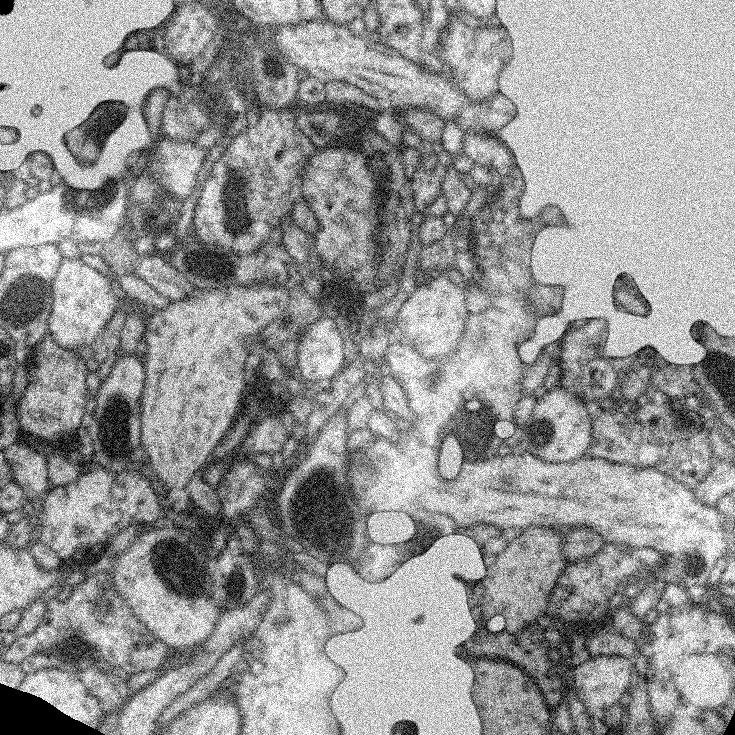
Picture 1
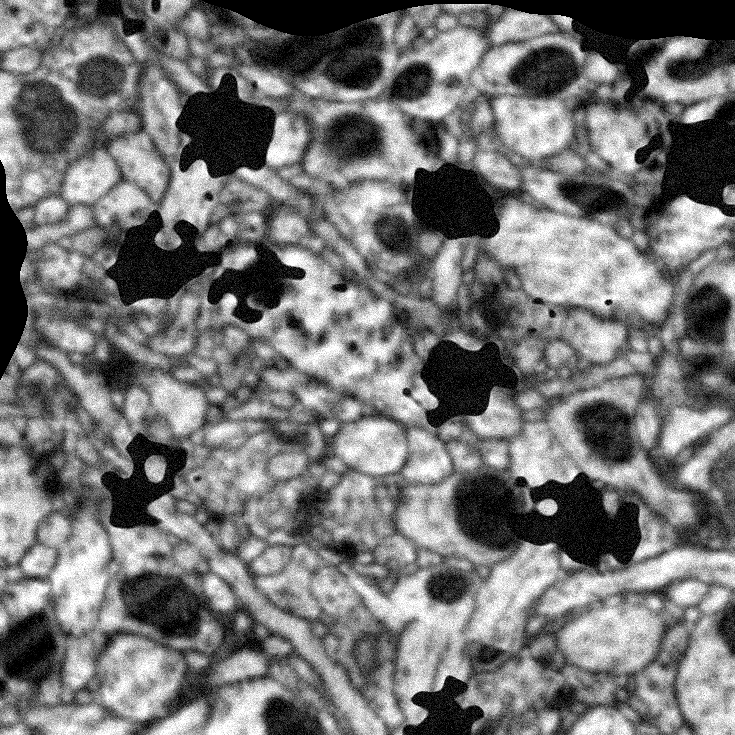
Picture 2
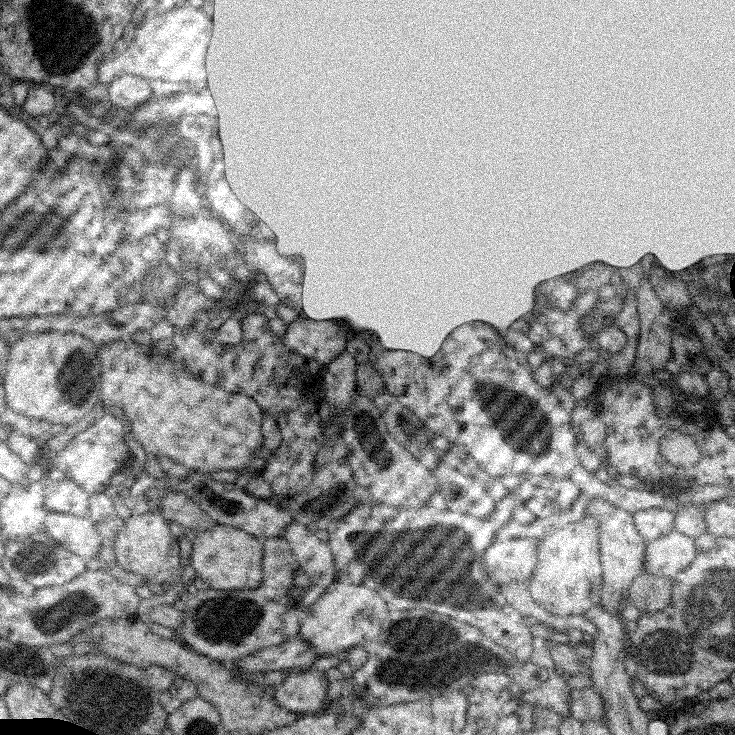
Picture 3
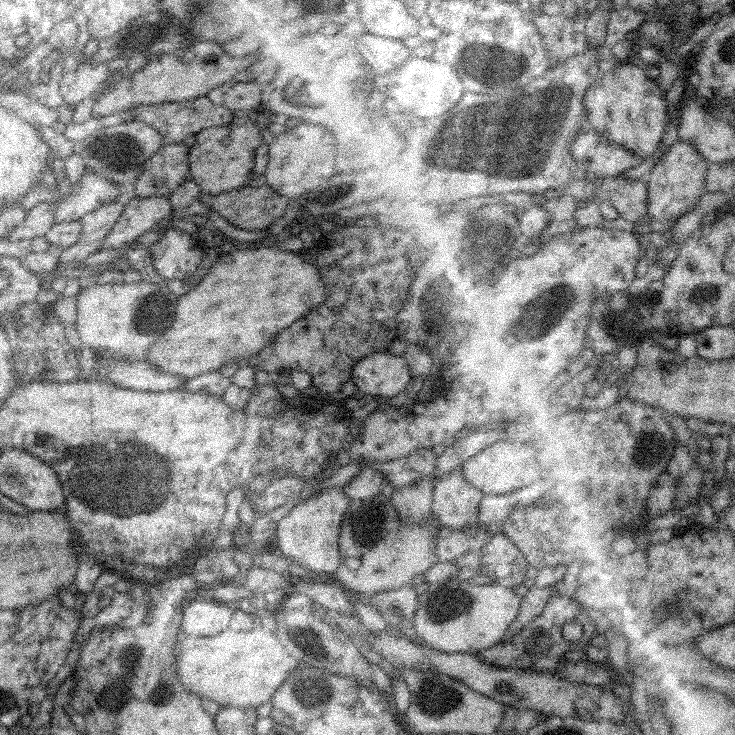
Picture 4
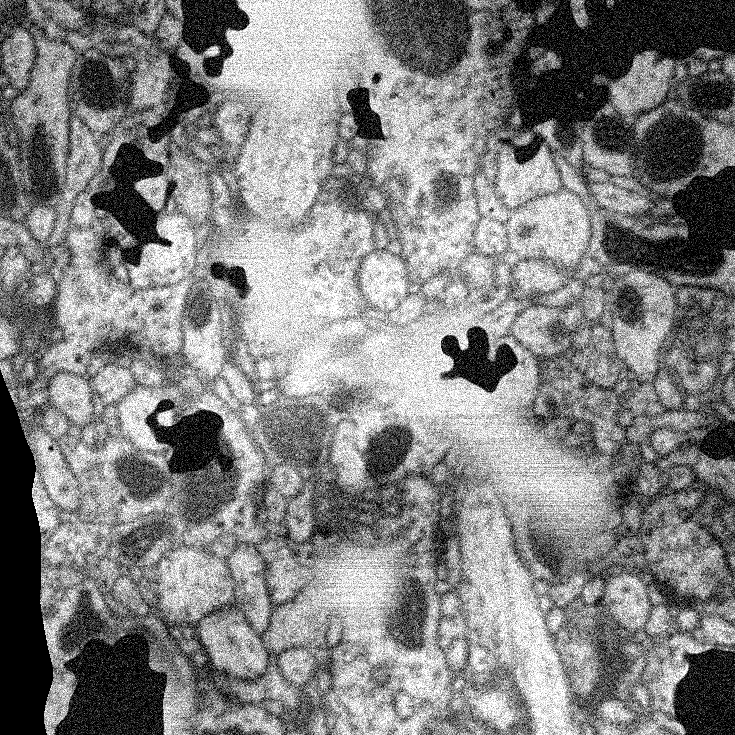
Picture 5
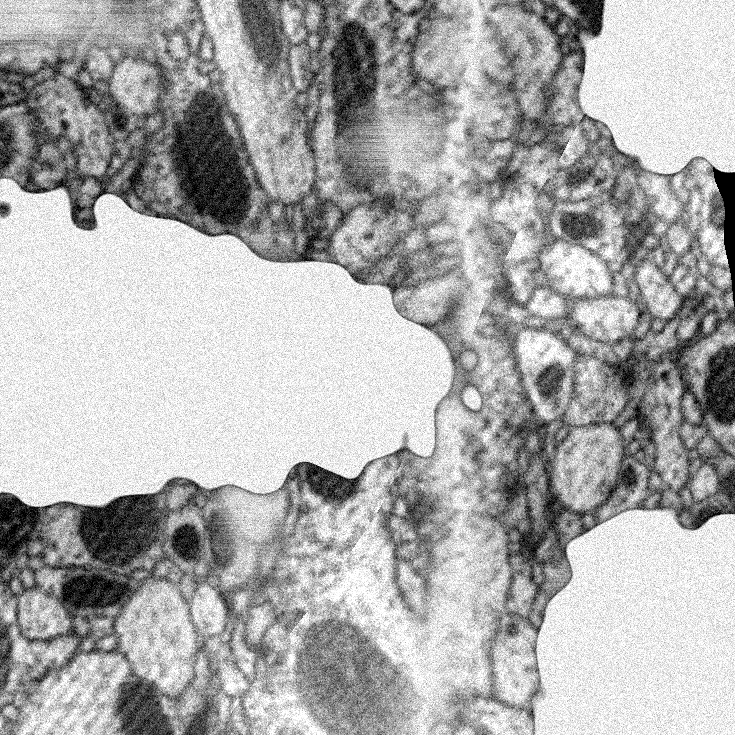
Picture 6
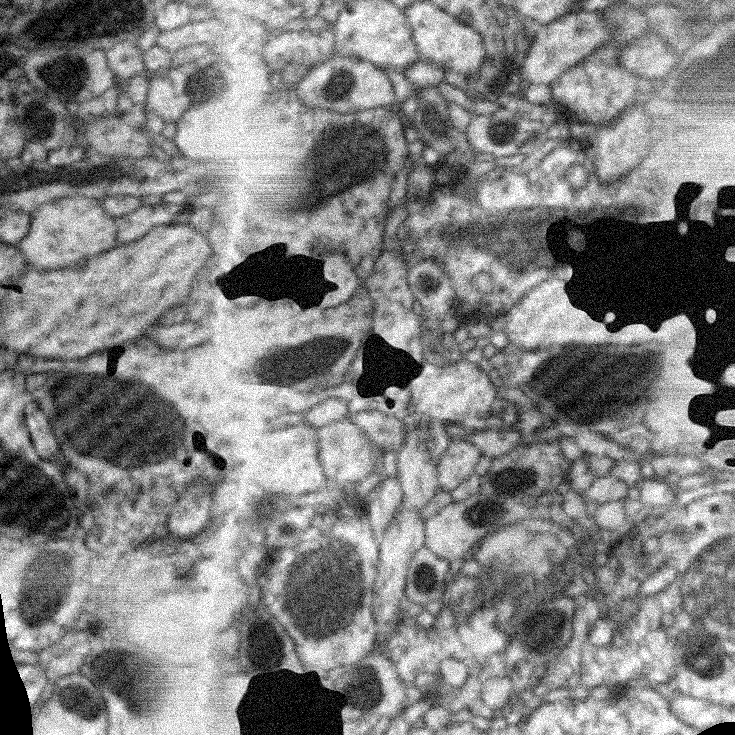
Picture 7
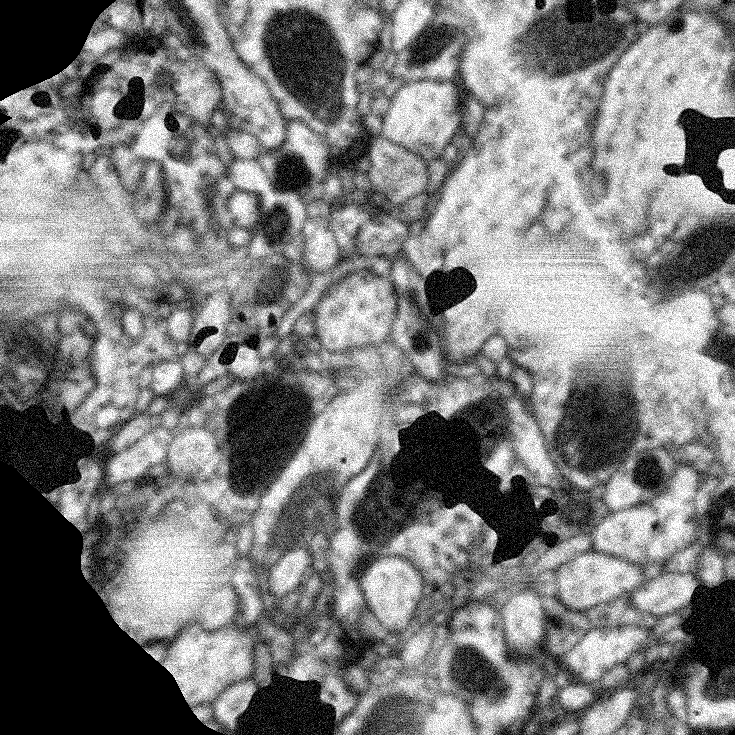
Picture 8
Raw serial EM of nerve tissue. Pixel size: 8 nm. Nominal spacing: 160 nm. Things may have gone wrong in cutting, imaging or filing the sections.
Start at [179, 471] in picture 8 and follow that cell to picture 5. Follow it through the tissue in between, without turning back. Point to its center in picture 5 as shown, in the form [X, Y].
[626, 600]

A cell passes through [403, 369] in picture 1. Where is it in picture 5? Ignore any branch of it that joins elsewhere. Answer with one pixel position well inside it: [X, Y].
[547, 332]

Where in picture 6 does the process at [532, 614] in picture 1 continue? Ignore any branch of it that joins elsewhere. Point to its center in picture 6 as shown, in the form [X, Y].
[153, 629]

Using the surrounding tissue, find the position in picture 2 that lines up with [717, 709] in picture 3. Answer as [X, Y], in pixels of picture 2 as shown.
[44, 23]

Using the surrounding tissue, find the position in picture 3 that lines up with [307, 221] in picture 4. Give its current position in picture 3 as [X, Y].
[228, 492]

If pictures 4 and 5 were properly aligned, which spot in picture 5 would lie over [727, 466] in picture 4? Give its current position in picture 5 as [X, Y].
[579, 604]

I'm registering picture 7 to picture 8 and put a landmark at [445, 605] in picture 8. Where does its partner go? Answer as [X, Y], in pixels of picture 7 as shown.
[586, 129]

